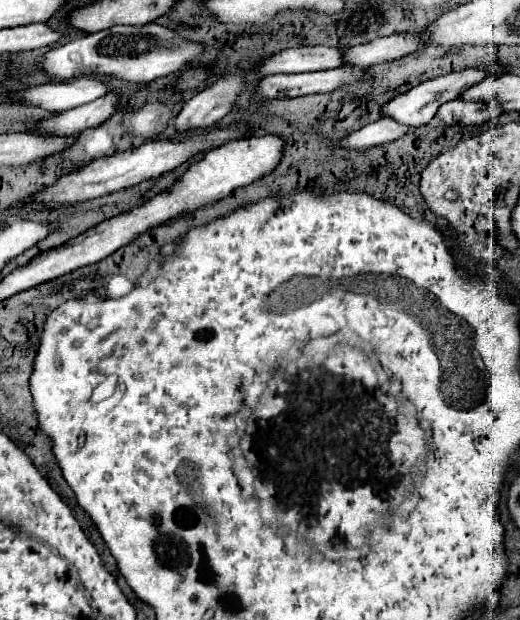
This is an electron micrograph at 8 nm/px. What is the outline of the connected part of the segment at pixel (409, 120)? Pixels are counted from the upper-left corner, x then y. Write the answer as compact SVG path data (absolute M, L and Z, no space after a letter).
M471 68L471 70L461 70L461 72L451 72L451 74L445 74L445 76L439 76L439 78L433 78L433 80L427 80L415 88L411 88L409 92L405 94L399 94L395 96L393 100L389 100L383 108L381 108L381 116L387 116L387 118L395 118L395 122L403 122L405 126L413 126L413 128L419 128L419 126L425 126L437 112L437 108L445 102L451 102L455 98L459 98L459 94L463 94L467 88L471 88L473 84L481 82L487 74L479 68Z

